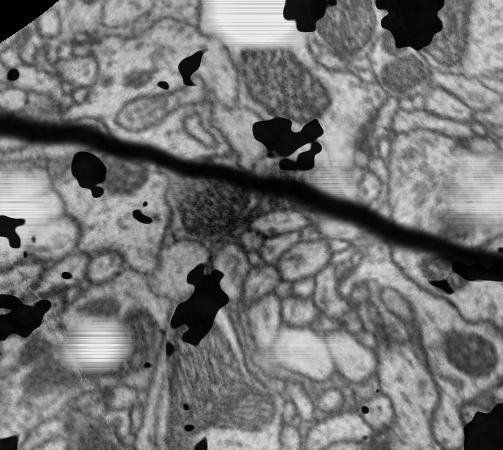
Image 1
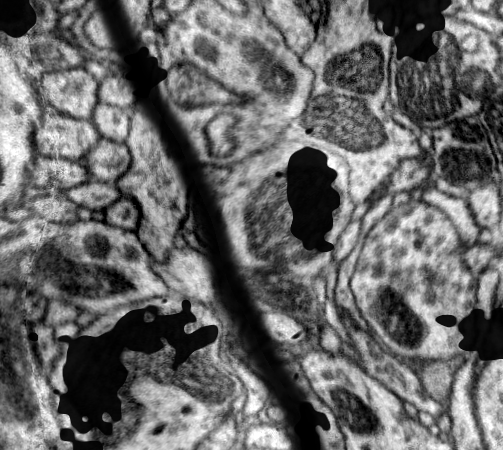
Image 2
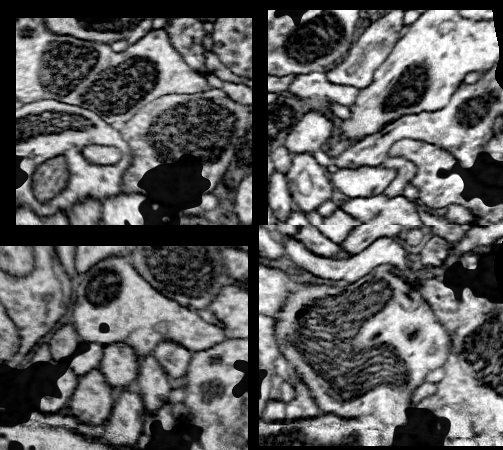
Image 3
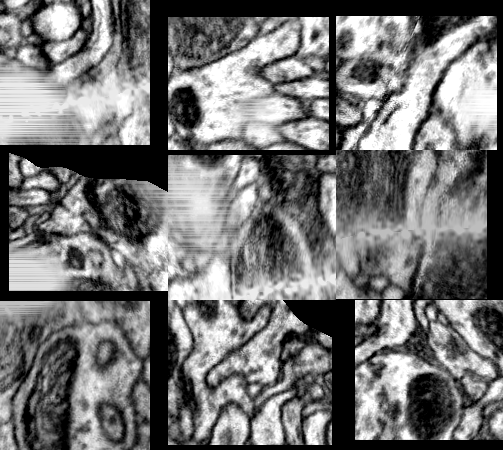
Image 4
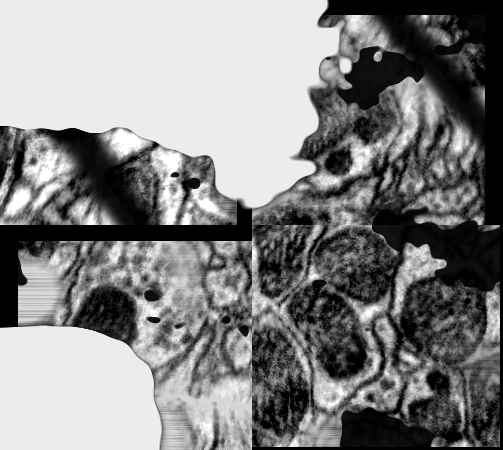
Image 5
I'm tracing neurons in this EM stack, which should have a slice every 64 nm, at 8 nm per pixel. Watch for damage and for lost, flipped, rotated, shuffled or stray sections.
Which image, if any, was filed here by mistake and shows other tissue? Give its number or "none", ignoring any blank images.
none

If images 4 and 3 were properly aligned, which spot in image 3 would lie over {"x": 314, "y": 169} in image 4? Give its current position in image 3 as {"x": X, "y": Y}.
{"x": 273, "y": 141}

